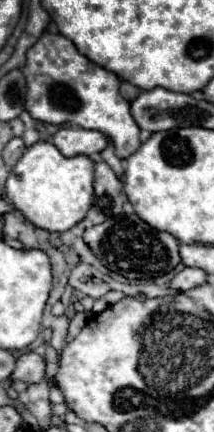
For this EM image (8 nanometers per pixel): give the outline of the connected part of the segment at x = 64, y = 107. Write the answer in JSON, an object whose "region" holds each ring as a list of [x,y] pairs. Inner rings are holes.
{"region":[[[43,33],[41,39],[27,51],[27,67],[23,71],[29,81],[25,109],[33,119],[53,125],[71,123],[83,129],[101,131],[117,147],[119,159],[127,159],[139,149],[139,127],[127,109],[129,101],[119,95],[119,77],[83,57],[75,45],[67,41],[67,37]],[[43,61],[49,61],[49,65]],[[33,65],[37,69],[33,69]]]}

